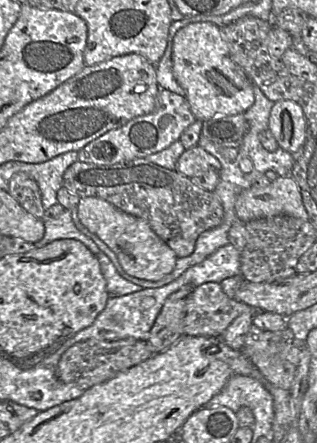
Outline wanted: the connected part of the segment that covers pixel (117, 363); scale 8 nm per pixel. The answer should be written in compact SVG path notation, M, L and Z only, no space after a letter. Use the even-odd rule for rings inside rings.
M127 338L117 341L90 339L76 343L61 356L57 366L57 376L65 384L74 384L89 389L104 383L122 371L125 371L153 355L147 341Z

